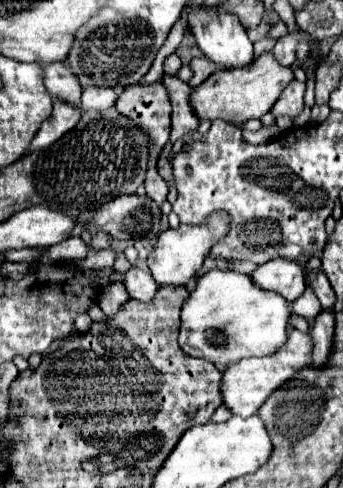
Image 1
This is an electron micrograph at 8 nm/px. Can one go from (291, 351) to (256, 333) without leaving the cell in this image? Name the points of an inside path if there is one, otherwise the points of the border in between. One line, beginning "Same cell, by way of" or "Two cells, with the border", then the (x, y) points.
Two cells, with the border (223, 369), (228, 364), (239, 362), (246, 358), (264, 357), (273, 354), (286, 343), (287, 333), (290, 328)

